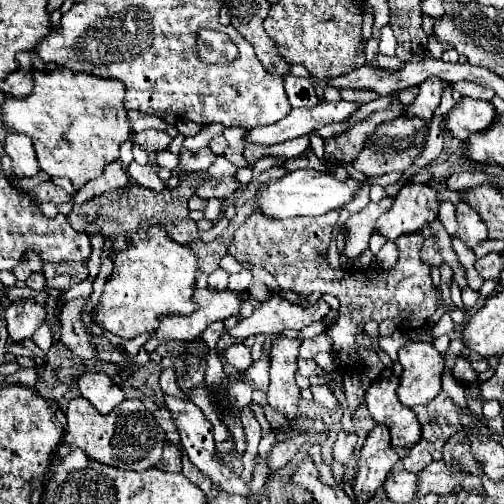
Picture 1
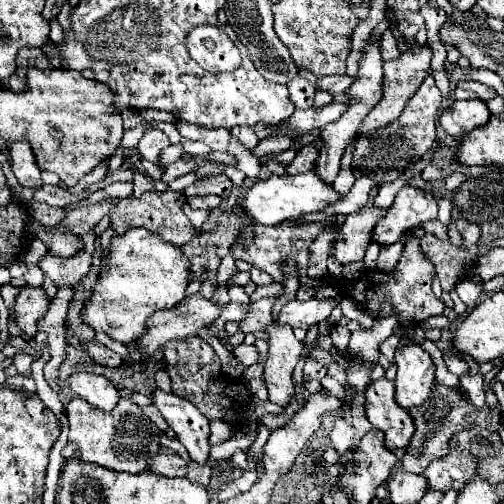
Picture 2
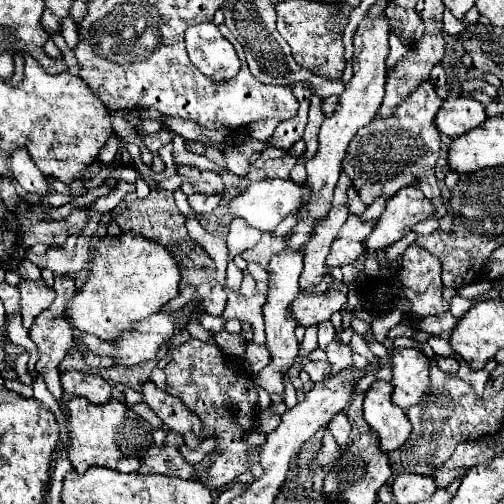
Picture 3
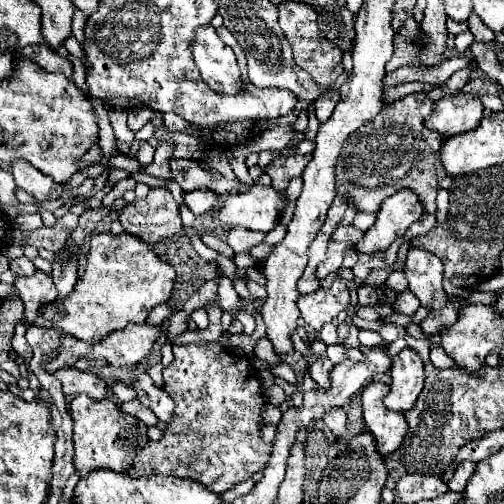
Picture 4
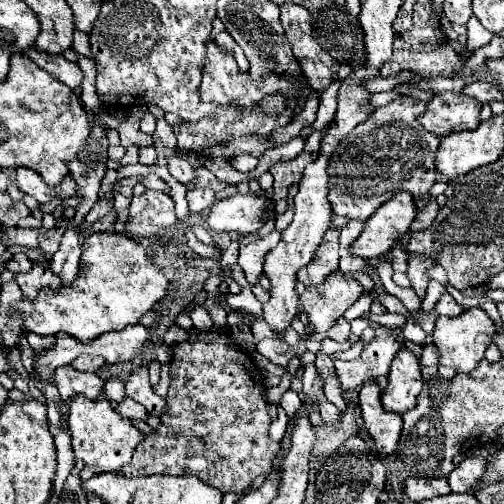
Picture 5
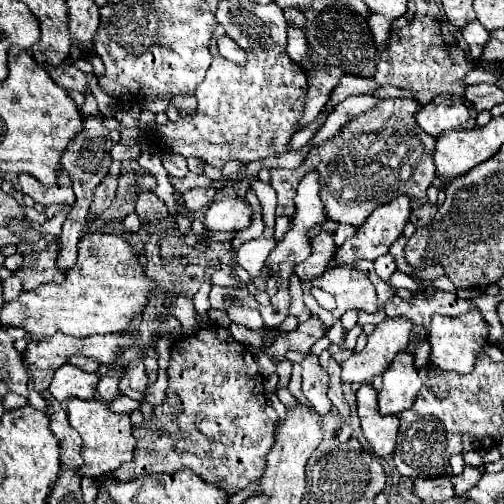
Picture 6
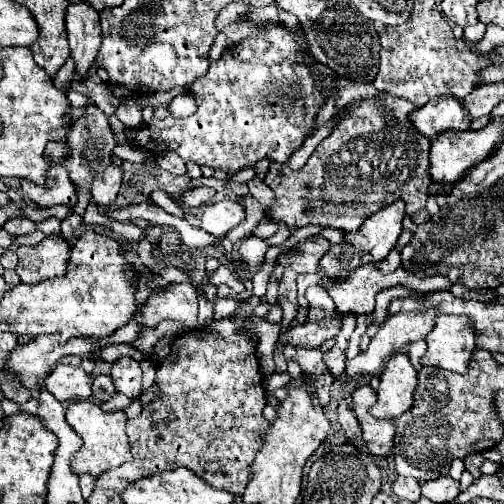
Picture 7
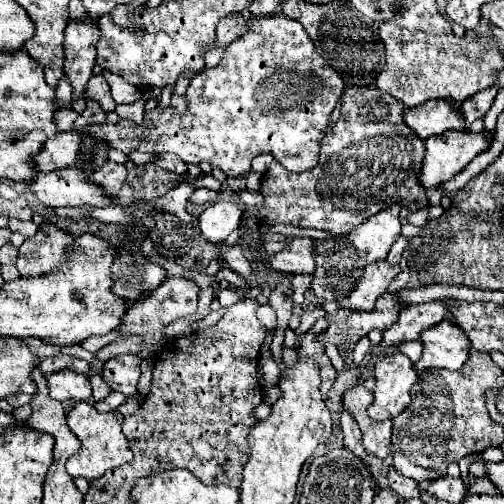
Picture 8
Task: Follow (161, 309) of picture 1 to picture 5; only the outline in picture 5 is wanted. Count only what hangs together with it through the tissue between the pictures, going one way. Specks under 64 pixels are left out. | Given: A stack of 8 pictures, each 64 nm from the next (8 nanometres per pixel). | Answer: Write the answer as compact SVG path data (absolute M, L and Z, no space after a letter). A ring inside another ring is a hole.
M94 232L92 236L88 236L84 240L82 248L84 248L84 252L82 252L82 260L80 260L80 276L76 278L76 282L70 288L60 288L60 292L56 292L56 294L50 290L42 290L40 296L36 298L36 302L20 300L10 308L10 314L14 314L16 310L22 312L24 328L28 332L36 332L36 334L66 332L66 334L74 336L76 340L90 344L100 334L126 328L128 324L140 324L140 318L156 302L160 302L166 296L166 290L170 284L168 276L164 274L162 268L158 268L152 262L152 258L146 254L146 250L140 246L140 242L136 242L134 238L130 238L126 234L116 234L116 232Z

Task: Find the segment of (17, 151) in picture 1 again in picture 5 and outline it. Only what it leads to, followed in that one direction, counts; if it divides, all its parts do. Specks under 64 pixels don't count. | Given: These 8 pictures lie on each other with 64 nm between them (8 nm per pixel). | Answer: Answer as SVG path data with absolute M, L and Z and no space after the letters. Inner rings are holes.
M16 168L16 184L22 192L34 196L40 204L50 202L50 196L54 194L50 192L50 186L42 180L42 176L38 176L38 172L32 172L32 168Z

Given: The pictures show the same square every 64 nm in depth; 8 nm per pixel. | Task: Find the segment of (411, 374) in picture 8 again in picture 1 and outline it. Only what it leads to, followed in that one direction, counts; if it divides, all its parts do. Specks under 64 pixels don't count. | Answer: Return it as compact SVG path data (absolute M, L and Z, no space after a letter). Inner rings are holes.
M410 342L400 348L398 360L404 366L398 398L406 406L428 404L442 390L444 356L432 342Z

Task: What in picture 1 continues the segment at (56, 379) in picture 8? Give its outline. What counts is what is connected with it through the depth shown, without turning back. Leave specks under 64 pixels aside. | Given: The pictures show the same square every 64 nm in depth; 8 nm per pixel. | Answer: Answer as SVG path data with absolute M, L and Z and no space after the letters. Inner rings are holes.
M88 372L78 380L78 388L86 400L90 400L102 414L108 414L124 398L124 390L104 372Z

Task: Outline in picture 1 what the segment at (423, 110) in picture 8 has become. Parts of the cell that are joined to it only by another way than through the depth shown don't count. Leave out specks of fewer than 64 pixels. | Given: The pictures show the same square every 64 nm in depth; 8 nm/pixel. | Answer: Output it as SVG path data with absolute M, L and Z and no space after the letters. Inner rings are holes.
M462 98L454 104L454 110L444 118L444 126L458 140L468 140L470 134L486 130L496 116L496 108L492 102Z

